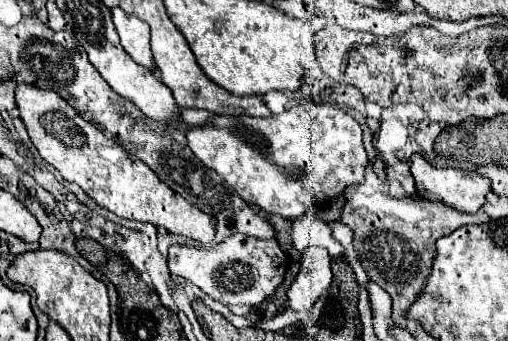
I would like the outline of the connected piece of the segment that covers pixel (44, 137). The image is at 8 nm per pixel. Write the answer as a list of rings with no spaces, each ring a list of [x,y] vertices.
[[[22,83],[16,87],[16,107],[42,159],[54,165],[66,181],[80,185],[96,205],[116,213],[118,217],[152,223],[200,243],[210,243],[214,239],[210,215],[190,205],[182,195],[176,195],[140,159],[132,161],[130,153],[126,153],[116,141],[108,139],[90,121],[82,119],[58,93]]]

